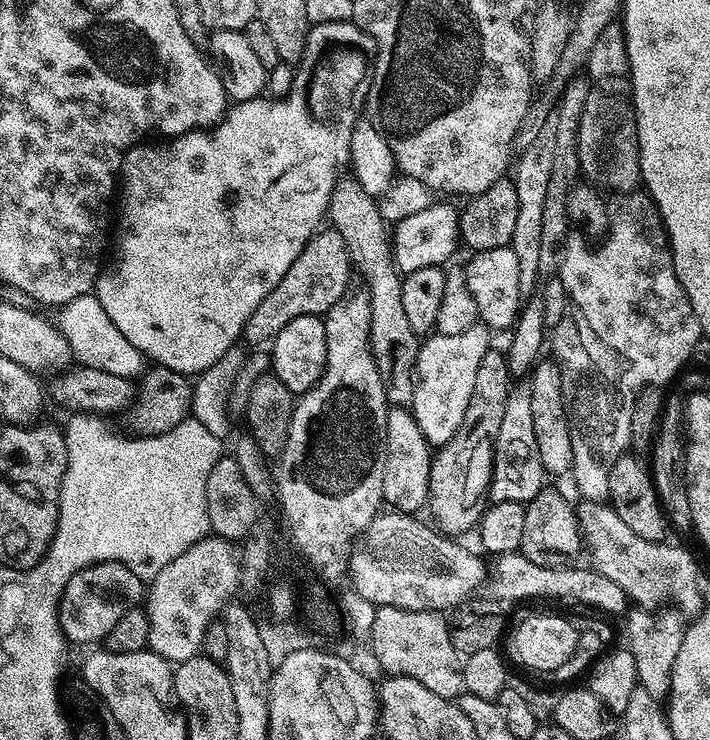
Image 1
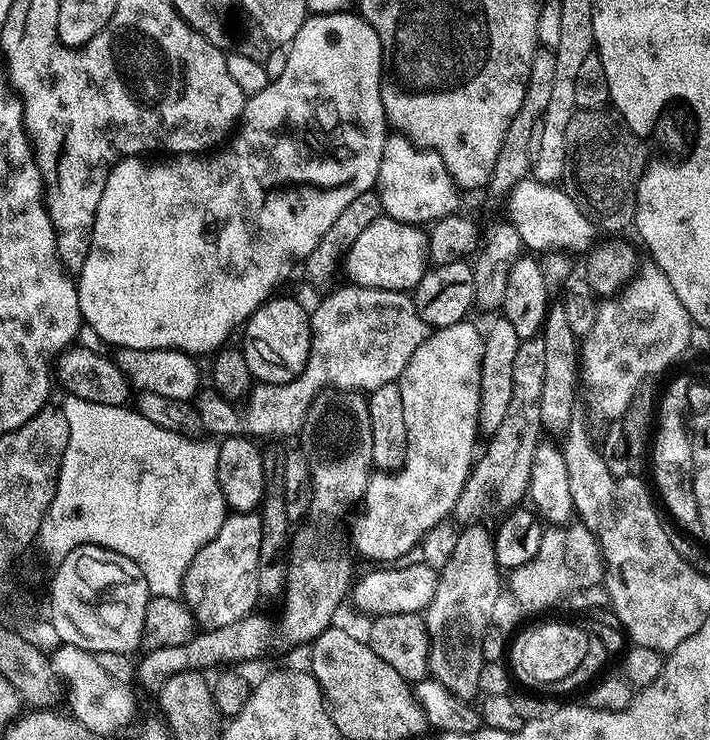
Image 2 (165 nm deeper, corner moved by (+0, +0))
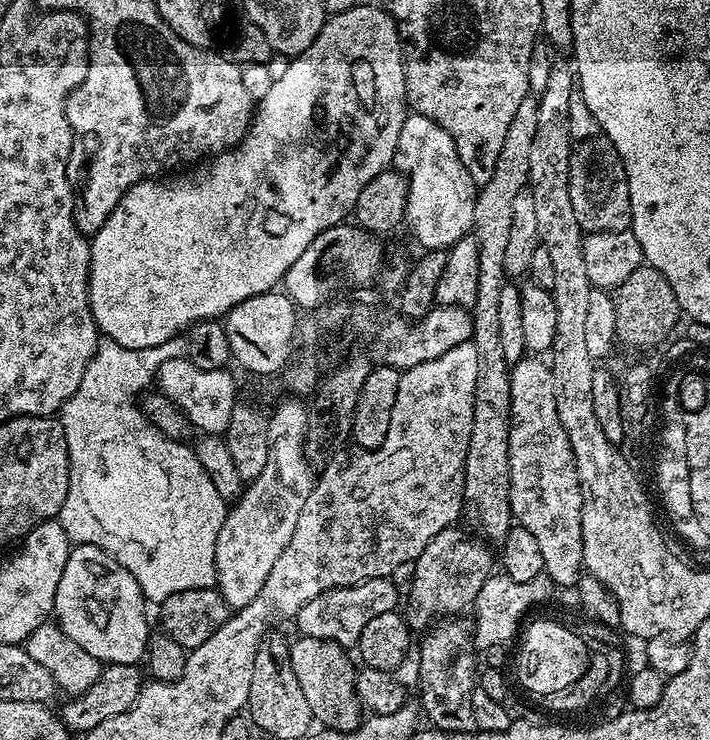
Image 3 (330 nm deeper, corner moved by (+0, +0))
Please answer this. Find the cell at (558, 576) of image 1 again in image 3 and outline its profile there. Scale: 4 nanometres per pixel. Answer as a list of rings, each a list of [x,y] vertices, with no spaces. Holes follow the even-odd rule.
[[[391,579],[367,580],[361,584],[351,584],[348,588],[331,588],[318,598],[306,602],[302,610],[294,617],[299,635],[329,640],[345,646],[355,645],[362,634],[362,626],[370,622],[370,618],[378,618],[378,614],[397,611],[396,588]]]

